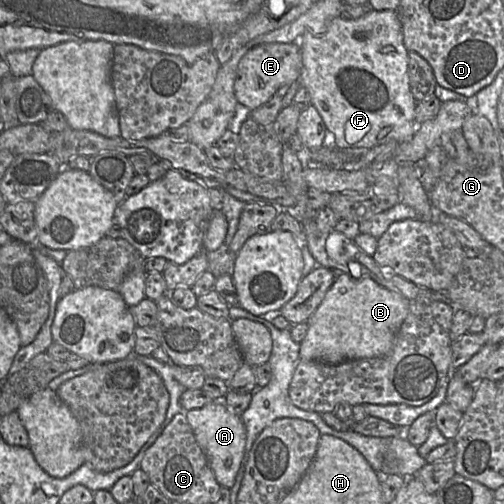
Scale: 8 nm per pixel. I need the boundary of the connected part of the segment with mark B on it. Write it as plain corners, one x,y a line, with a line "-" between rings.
336,273
334,283
307,321
309,328
300,344
300,359
336,365
349,360
385,356
392,350
395,335
409,311
410,300
381,286
372,278
354,279
346,273

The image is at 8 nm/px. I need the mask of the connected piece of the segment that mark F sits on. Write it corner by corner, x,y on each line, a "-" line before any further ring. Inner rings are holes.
369,8
367,12
357,19
346,19
342,16
332,19
327,26
325,32
321,34
313,34
311,32
304,33
298,40
301,51
302,68
298,82
309,93
310,103
319,112
326,128
335,138
337,148
344,151
366,151
376,145
383,144
388,140
395,140
398,143
408,142
412,139
415,132
415,108
418,103
410,90
408,76
408,50
403,43
403,33
401,23
396,10
377,11

